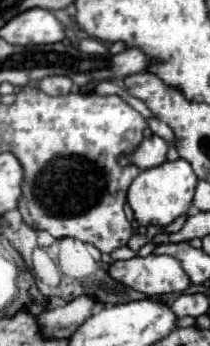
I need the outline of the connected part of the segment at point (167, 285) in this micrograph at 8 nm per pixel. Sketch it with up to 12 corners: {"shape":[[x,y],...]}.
{"shape":[[170,255],[114,261],[116,281],[148,297],[182,293],[190,277]]}

